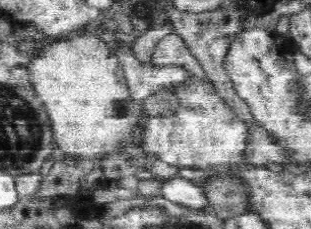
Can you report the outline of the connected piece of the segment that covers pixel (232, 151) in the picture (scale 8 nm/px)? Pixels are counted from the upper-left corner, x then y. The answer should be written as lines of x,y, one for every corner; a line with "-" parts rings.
193,76
191,85
177,88
182,100
180,111
169,117
152,117
147,125
147,135
143,137
143,148
157,152
159,159
181,167
226,171
227,166
236,166
248,137
245,124
217,97
210,83
201,83

